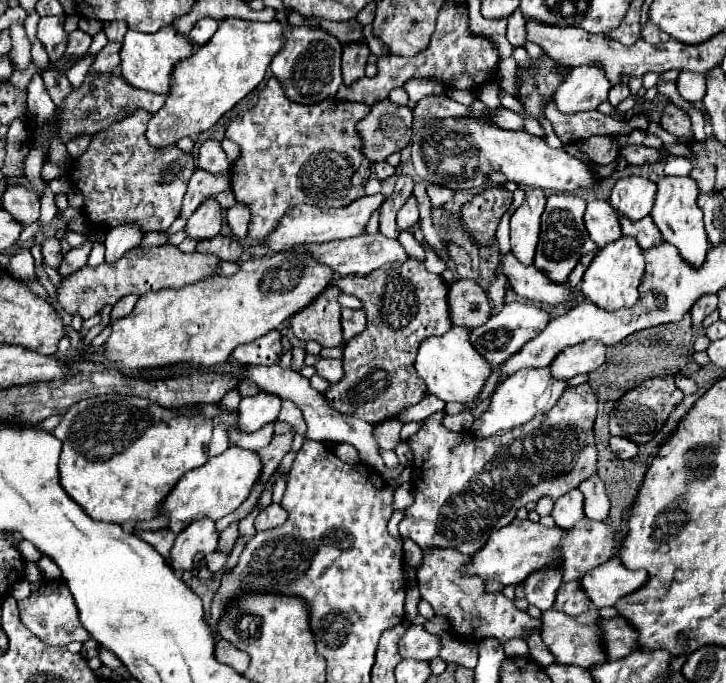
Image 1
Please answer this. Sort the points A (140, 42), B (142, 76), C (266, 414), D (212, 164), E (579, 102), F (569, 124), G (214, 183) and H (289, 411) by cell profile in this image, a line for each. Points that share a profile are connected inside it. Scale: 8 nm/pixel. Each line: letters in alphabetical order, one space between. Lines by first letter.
A B
C
D
E
F
G
H

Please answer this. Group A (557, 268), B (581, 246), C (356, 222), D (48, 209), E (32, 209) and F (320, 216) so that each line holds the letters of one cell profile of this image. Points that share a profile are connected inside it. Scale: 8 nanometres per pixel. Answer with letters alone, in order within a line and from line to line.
A B
C F
D
E

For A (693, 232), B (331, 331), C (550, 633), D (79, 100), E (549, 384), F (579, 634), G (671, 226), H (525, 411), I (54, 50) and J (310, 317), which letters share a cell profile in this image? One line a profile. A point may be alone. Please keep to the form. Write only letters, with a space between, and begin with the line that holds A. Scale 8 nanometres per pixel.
A G
B J
C F
D
E H
I

